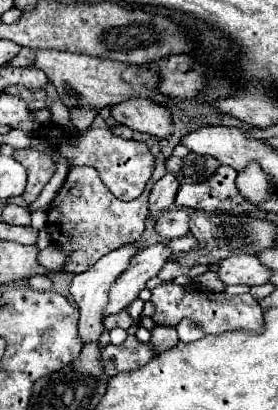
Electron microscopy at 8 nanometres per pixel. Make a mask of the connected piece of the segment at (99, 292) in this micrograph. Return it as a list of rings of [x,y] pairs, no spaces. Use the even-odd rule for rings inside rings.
[[[127,244],[119,250],[113,250],[109,254],[105,254],[101,260],[97,260],[87,272],[77,274],[71,282],[71,296],[75,300],[75,306],[79,310],[79,338],[83,344],[93,344],[99,342],[105,326],[103,326],[103,316],[101,312],[105,310],[105,304],[109,300],[109,288],[115,284],[117,276],[121,276],[121,272],[125,272],[125,268],[129,266],[129,260],[137,254],[139,246],[137,244]]]

